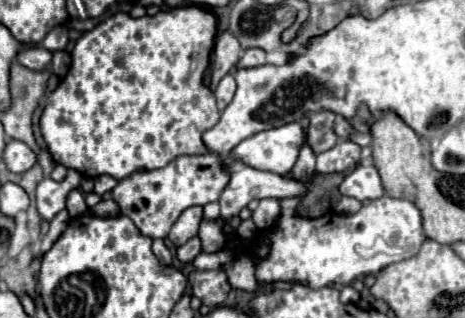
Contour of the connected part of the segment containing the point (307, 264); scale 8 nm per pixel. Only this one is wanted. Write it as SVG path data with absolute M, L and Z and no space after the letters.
M379 197L375 201L365 203L353 215L323 215L319 219L301 219L295 215L299 199L281 199L281 217L271 229L271 251L269 255L257 263L257 279L259 281L299 281L311 285L311 289L321 289L327 285L351 285L357 277L375 275L383 267L411 259L419 253L419 247L427 241L423 231L421 213L415 203L407 199L393 199L393 197Z

